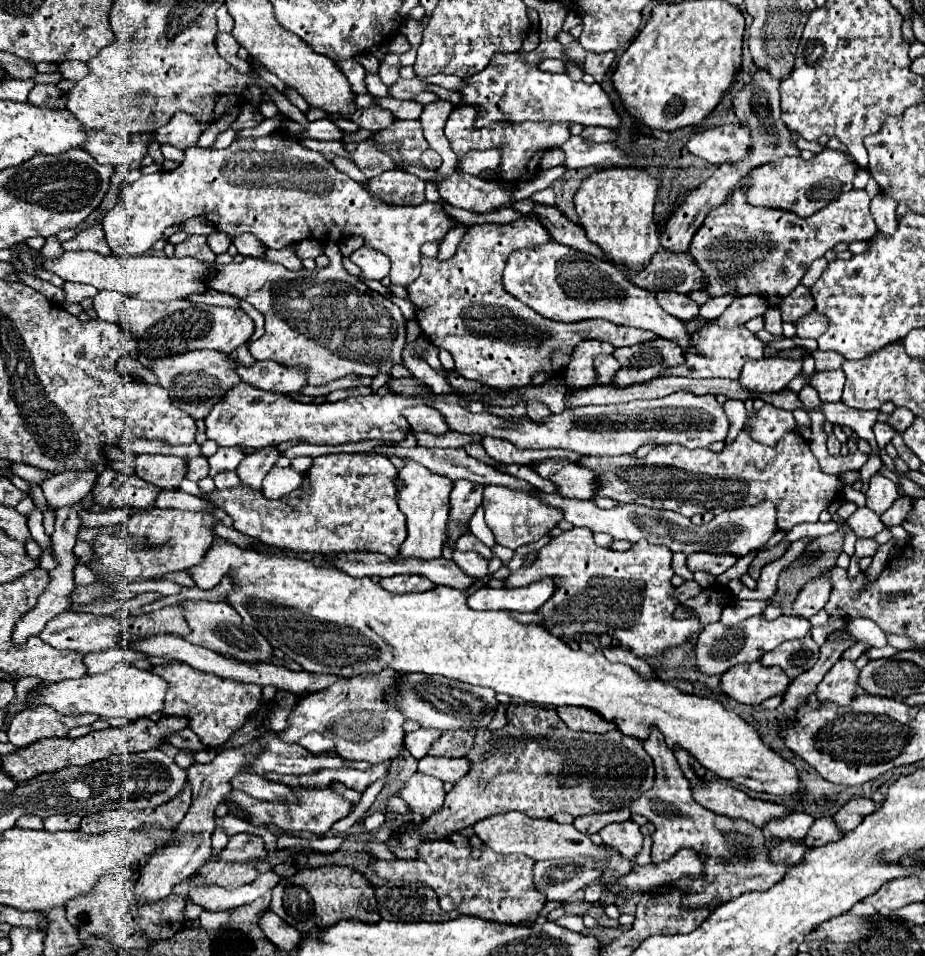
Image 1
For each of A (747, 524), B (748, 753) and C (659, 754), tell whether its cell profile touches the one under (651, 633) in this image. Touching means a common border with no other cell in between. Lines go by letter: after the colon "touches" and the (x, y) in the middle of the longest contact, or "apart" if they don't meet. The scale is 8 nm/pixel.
A: touches (654, 544)
B: touches (550, 632)
C: apart

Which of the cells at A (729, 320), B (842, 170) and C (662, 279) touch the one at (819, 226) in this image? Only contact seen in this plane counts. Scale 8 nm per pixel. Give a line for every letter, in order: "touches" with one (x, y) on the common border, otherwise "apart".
A: touches (755, 294)
B: touches (785, 209)
C: touches (698, 267)

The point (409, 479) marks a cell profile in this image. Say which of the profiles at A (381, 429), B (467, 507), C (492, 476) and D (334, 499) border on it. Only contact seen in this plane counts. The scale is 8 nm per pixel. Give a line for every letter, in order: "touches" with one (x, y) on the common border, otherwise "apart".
A: apart
B: touches (448, 513)
C: touches (429, 469)
D: touches (405, 520)

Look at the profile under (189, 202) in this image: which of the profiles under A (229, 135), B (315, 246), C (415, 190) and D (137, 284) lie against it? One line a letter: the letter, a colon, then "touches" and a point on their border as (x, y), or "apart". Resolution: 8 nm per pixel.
A: touches (222, 148)
B: touches (312, 238)
C: touches (390, 202)
D: touches (129, 255)

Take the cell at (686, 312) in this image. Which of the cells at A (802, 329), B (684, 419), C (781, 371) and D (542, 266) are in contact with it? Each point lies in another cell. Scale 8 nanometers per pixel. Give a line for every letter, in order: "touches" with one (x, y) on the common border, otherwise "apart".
A: apart
B: apart
C: apart
D: touches (667, 311)

